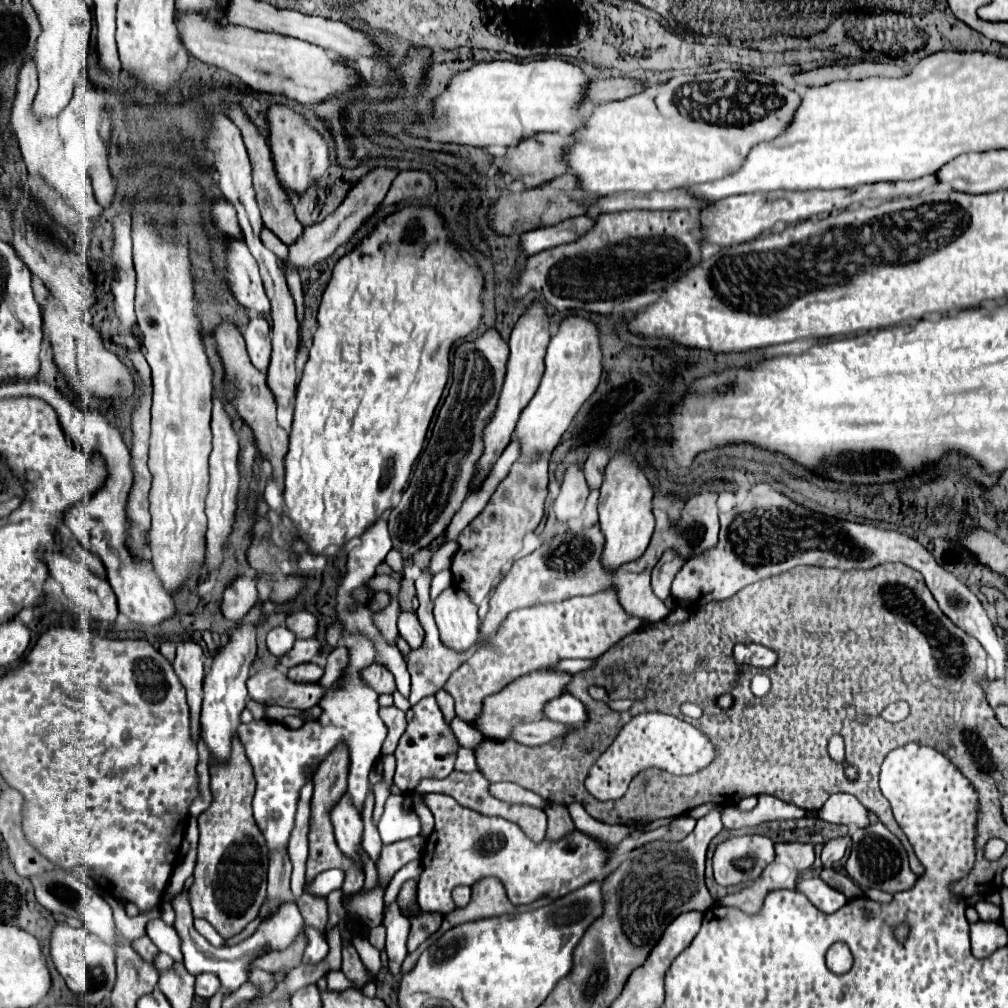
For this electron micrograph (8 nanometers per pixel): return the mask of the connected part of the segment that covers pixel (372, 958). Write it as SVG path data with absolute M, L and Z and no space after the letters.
M356 936L354 938L354 948L358 950L364 966L370 970L368 972L368 982L374 982L374 974L378 974L378 970L382 968L382 964L380 964L380 952L376 948L372 948L370 942L368 942L368 938L364 938L364 936Z

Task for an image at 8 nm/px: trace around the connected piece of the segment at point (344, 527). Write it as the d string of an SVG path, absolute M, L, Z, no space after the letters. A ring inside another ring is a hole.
M404 208L398 214L388 216L370 236L366 236L354 252L344 256L332 272L332 280L328 282L322 304L318 310L318 330L314 334L314 344L310 348L310 358L304 366L302 380L296 392L296 408L294 422L290 432L290 450L286 454L286 486L284 486L284 508L288 518L292 520L296 538L306 544L306 550L314 556L324 554L324 548L338 546L342 548L352 538L362 536L376 520L380 520L382 512L392 508L392 496L402 492L408 484L416 458L422 452L426 432L432 420L432 414L440 402L442 390L448 382L448 354L454 340L468 336L478 328L482 318L482 272L476 266L468 266L454 244L446 240L446 230L442 226L442 218L430 208Z

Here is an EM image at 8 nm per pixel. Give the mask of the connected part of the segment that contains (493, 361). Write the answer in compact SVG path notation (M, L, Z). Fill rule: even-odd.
M488 328L474 342L462 342L460 346L456 346L452 360L452 384L438 412L432 438L428 440L424 454L416 462L412 484L408 484L400 504L388 518L392 542L404 558L410 558L412 552L428 546L432 540L442 536L454 512L468 496L468 484L474 464L482 456L482 428L494 414L506 374L506 360L508 344L494 328Z

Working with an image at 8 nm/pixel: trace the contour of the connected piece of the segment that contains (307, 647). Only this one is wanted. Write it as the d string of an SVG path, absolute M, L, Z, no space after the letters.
M316 638L296 640L294 648L280 658L280 664L278 664L278 666L282 666L282 668L288 670L288 668L292 668L292 666L306 664L306 662L310 662L320 650L322 650L322 644L320 644Z

